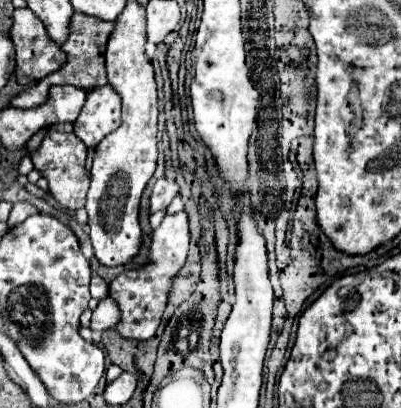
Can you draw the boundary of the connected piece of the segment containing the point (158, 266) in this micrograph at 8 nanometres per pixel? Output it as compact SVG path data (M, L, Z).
M181 211L177 215L165 215L161 225L153 231L151 247L149 247L149 263L139 269L127 269L111 281L109 295L119 303L121 321L117 323L117 333L125 339L145 341L151 339L159 327L161 315L167 305L167 297L173 289L173 281L181 267L185 265L189 249L189 225L187 213Z

